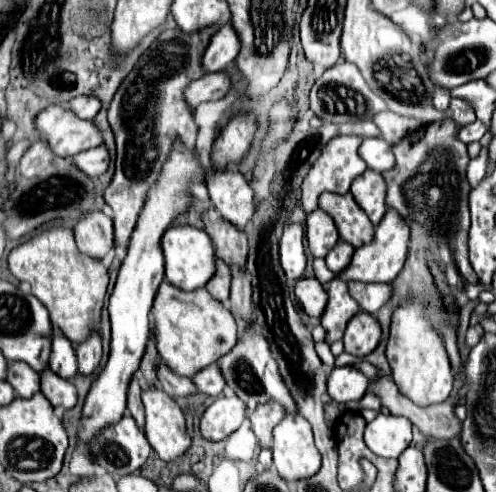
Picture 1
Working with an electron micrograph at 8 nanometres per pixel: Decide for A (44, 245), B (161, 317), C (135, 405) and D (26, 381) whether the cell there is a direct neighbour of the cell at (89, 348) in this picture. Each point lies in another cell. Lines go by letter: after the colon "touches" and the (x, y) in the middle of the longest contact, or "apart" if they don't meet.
A: touches (87, 339)
B: apart
C: apart
D: apart

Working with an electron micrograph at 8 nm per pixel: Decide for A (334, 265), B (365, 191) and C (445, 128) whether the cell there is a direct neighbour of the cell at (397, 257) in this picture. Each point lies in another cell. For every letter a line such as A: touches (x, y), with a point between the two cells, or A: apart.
A: touches (349, 263)
B: touches (382, 218)
C: touches (398, 213)

